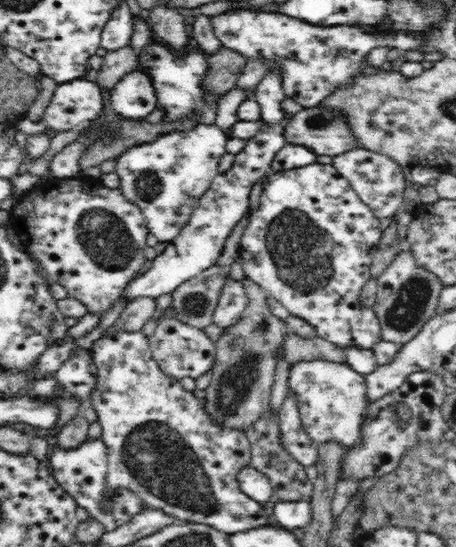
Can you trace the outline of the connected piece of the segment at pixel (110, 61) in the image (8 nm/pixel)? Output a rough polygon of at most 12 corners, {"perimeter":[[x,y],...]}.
{"perimeter":[[130,47],[109,51],[96,84],[111,89],[134,69],[139,55]]}

